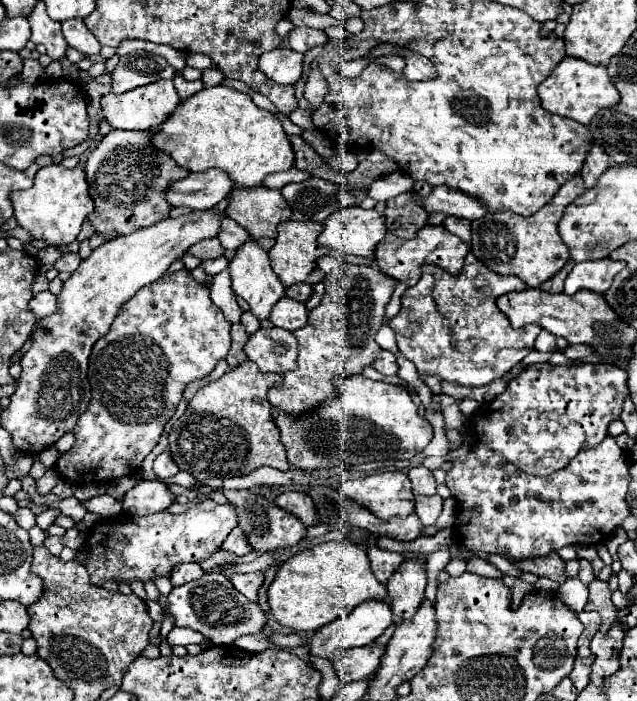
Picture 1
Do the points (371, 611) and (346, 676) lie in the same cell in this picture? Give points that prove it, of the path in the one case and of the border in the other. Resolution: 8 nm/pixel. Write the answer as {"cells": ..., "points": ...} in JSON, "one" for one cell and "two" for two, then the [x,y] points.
{"cells":"two","points":[[335,665],[336,659],[339,657],[339,654],[342,651],[355,649],[356,647],[361,646],[368,646],[375,642]]}

